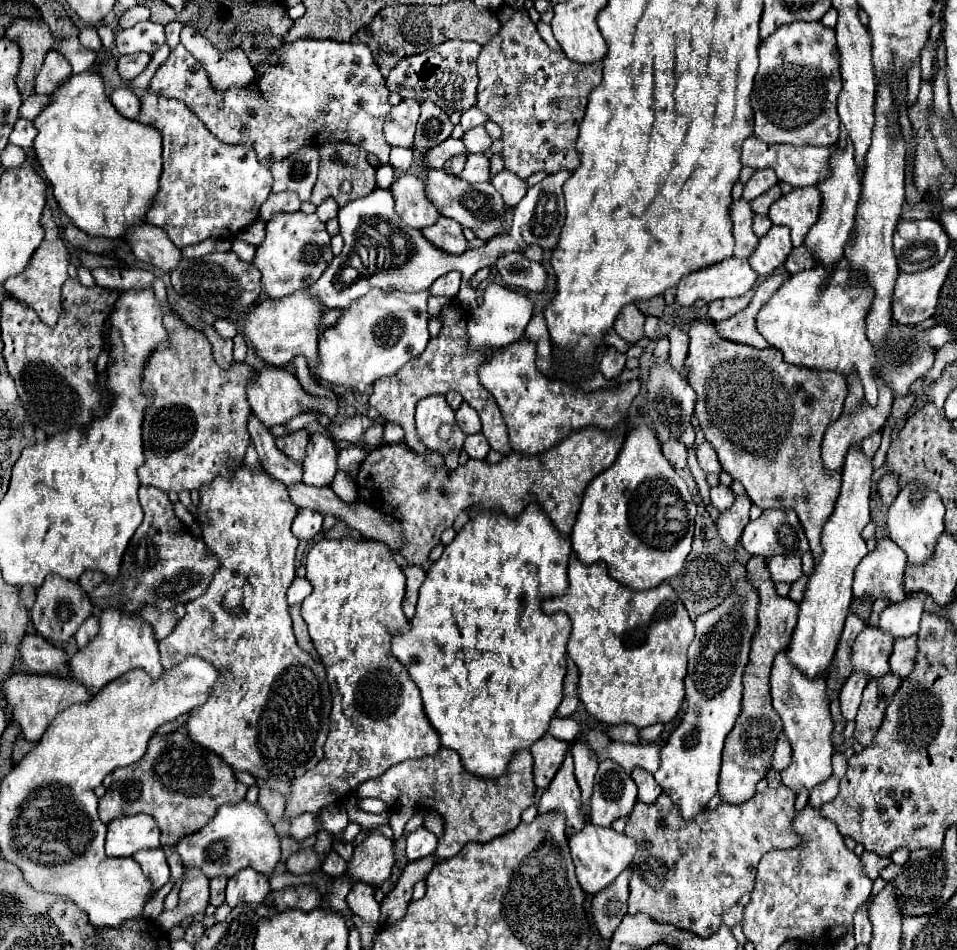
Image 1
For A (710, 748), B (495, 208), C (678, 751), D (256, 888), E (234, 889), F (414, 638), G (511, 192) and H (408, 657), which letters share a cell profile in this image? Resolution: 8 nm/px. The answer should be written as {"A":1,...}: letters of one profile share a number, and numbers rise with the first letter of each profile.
{"A":1,"B":2,"C":1,"D":3,"E":3,"F":4,"G":5,"H":4}

